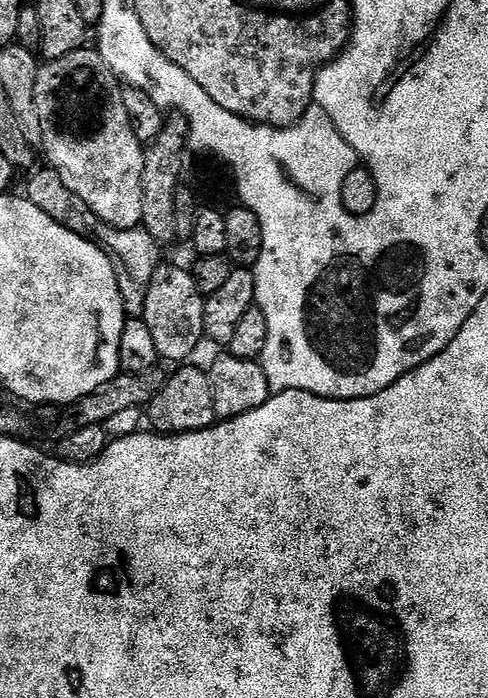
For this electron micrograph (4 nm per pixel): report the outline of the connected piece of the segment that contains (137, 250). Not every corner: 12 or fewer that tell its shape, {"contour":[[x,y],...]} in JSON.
{"contour":[[52,168],[26,199],[112,257],[125,313],[143,317],[161,245],[143,226],[102,222]]}

